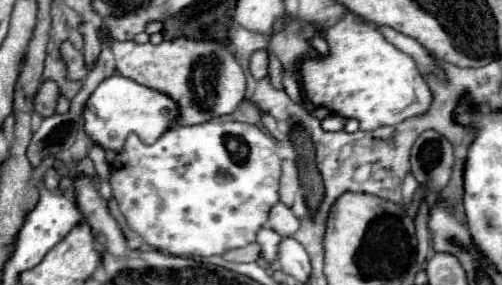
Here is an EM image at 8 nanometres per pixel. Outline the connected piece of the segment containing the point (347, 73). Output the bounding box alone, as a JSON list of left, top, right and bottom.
[299,19,431,131]

